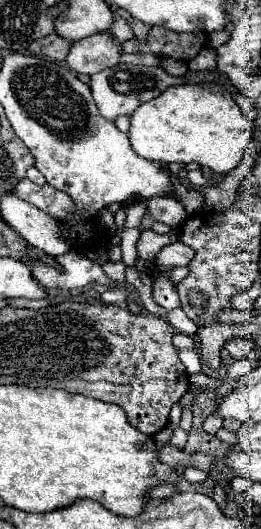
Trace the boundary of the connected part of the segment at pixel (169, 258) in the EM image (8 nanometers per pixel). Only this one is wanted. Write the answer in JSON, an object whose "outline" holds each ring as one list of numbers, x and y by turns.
{"outline":[[176,241,168,247,164,247,158,257,156,257,156,263,158,265,172,265,172,267,180,267,180,265,188,265,190,261,194,259,194,249]]}

